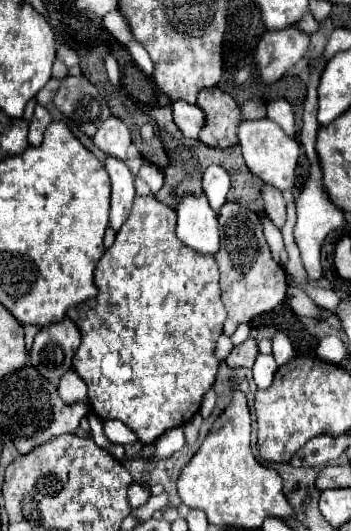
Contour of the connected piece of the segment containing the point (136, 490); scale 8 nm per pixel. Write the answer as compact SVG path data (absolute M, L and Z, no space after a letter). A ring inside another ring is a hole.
M137 483L131 485L131 489L129 489L129 501L131 501L131 507L133 507L133 509L145 505L149 497L151 497L151 493L145 491L141 485L137 485Z

